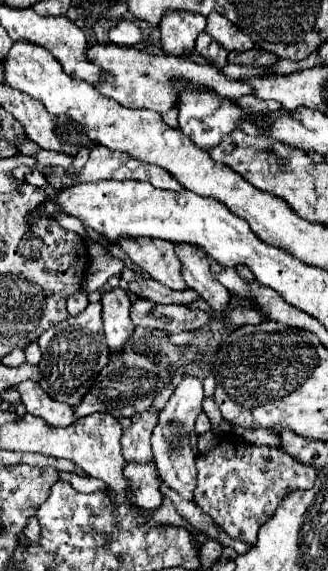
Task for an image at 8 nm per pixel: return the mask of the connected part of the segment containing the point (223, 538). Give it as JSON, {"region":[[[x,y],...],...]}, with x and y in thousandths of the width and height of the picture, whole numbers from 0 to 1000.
{"region":[[[491,846],[491,863],[497,863],[503,870],[515,870],[515,874],[527,877],[527,884],[540,888],[540,895],[546,895],[595,926],[619,930],[631,940],[662,944],[662,947],[680,951],[686,958],[710,958],[723,968],[747,968],[747,965],[759,961],[741,947],[729,947],[729,944],[698,944],[692,937],[680,937],[680,933],[655,923],[649,909],[637,909],[631,898],[619,898],[588,877],[564,877],[540,860],[521,860],[521,853],[509,853],[509,846]]]}

